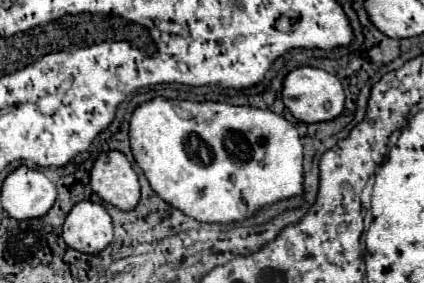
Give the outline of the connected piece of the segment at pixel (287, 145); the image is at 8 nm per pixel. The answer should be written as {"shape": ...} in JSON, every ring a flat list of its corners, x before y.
{"shape":[[154,98,138,106,130,120,130,146,152,190,188,218,208,224,242,222,256,212,304,192,302,142,298,130,282,116,222,102,176,102]]}

